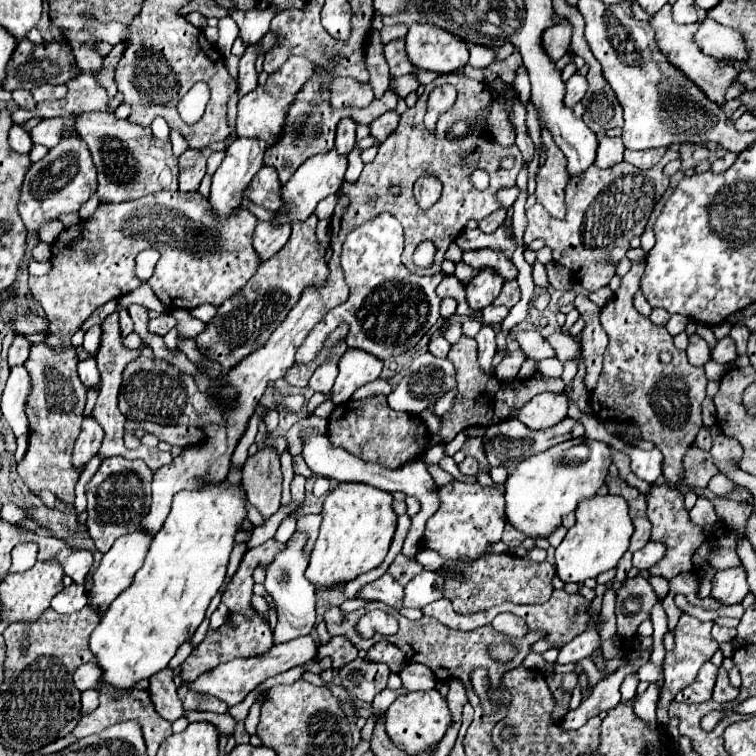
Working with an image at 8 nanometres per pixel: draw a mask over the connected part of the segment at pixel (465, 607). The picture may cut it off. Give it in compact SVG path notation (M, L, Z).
M489 553L477 561L473 561L471 567L461 571L465 575L463 581L455 581L445 577L445 597L451 599L453 609L461 615L471 615L483 609L489 609L493 605L499 605L503 601L511 603L545 603L549 601L553 593L551 579L555 575L555 569L551 563L535 563L511 553Z

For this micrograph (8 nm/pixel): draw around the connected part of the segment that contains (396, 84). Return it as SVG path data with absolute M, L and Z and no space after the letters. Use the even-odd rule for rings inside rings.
M411 73L391 79L390 86L393 87L395 93L399 95L399 98L405 98L409 93L416 91L420 84L417 81L416 75Z

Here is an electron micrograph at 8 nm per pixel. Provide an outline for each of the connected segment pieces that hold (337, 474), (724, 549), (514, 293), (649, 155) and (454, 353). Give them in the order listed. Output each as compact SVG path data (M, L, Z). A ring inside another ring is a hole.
M303 431L303 457L305 457L305 463L309 465L311 471L323 475L323 477L329 477L329 479L337 479L339 483L367 483L367 485L373 485L377 489L387 489L387 491L403 491L405 495L411 495L415 497L419 503L421 503L421 511L417 515L413 516L413 525L411 525L411 531L407 535L403 544L403 553L407 557L415 557L418 547L416 546L419 539L423 537L423 531L425 531L425 525L427 525L427 519L437 511L437 505L439 505L439 497L437 497L437 485L433 481L433 477L429 475L427 471L427 463L417 459L417 461L411 461L407 463L405 467L401 469L385 469L381 465L375 465L375 463L365 463L357 457L353 457L351 453L347 453L345 449L337 449L329 443L329 439L325 435L317 435L315 431Z
M667 483L651 485L647 503L649 503L647 517L653 525L651 539L663 541L667 545L665 557L657 565L653 565L649 569L649 573L663 573L665 579L671 579L683 571L697 571L705 561L709 561L715 569L727 569L727 567L735 567L741 563L737 557L737 551L735 551L737 533L723 527L723 523L717 523L717 527L713 531L703 531L701 527L693 525L689 521L689 513L685 511L683 495L677 489L671 489ZM713 547L717 547L717 551L711 551Z
M505 281L503 283L503 291L499 293L499 297L493 301L493 305L505 305L507 309L511 309L517 301L521 299L521 291L519 291L519 285L517 281Z
M661 147L661 149L645 149L645 151L625 151L625 161L627 163L633 163L635 167L639 167L639 169L649 169L649 167L653 167L655 163L659 163L661 161L661 157L665 155L665 147Z
M461 337L449 351L449 361L453 361L455 369L457 369L457 385L459 385L459 393L455 399L453 409L449 409L449 413L443 415L443 427L439 433L433 433L431 445L439 443L439 441L451 441L463 427L471 427L471 425L495 425L499 421L509 419L511 409L513 407L523 407L531 397L543 393L543 391L553 391L553 393L561 393L563 391L563 381L561 379L525 379L523 385L513 391L511 385L503 385L495 379L493 373L483 373L479 369L477 363L477 341L473 337Z

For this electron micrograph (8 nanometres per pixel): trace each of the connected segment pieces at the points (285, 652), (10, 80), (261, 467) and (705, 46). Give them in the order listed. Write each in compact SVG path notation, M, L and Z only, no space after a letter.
M305 635L305 637L297 637L297 639L289 641L289 643L275 645L273 649L269 649L269 653L263 653L263 657L245 657L245 659L233 659L233 661L221 663L215 669L211 669L209 673L203 673L197 681L189 681L189 683L181 683L181 685L185 685L187 689L193 689L197 693L215 695L221 701L225 701L227 707L233 707L233 705L241 703L245 699L245 695L249 691L253 691L265 679L275 677L277 673L283 673L283 671L287 671L291 667L303 665L305 661L315 657L315 653L317 653L317 643L309 635Z
M21 39L17 43L17 49L13 51L13 57L7 65L7 77L3 81L3 89L15 91L15 89L27 89L31 91L37 85L63 85L71 79L69 65L73 63L71 49L67 45L59 45L57 41L51 41L47 45L35 45L29 39Z
M265 445L265 449L259 449L255 455L247 457L243 465L243 485L247 499L265 519L269 519L279 509L281 483L283 473L279 453L273 445Z
M705 19L699 23L695 41L705 55L711 55L717 59L723 59L723 57L729 57L729 59L737 57L739 61L747 59L741 33L735 29L723 27L713 19Z

